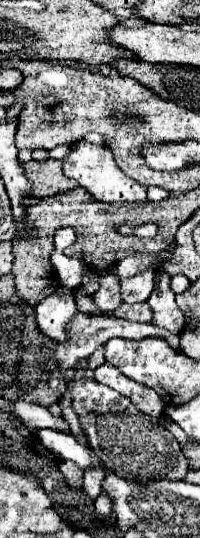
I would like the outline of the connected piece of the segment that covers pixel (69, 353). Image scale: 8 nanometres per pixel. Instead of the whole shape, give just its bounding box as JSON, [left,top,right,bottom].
[54,314,178,370]

